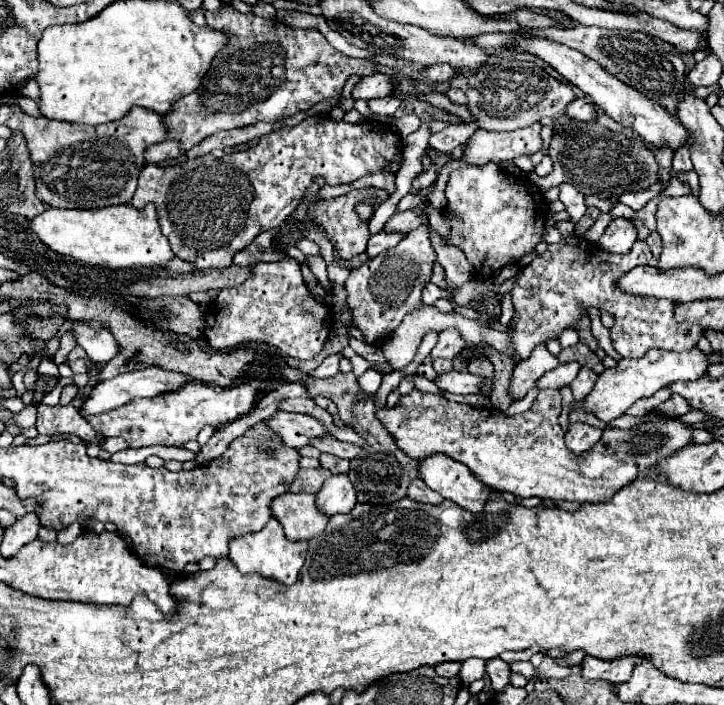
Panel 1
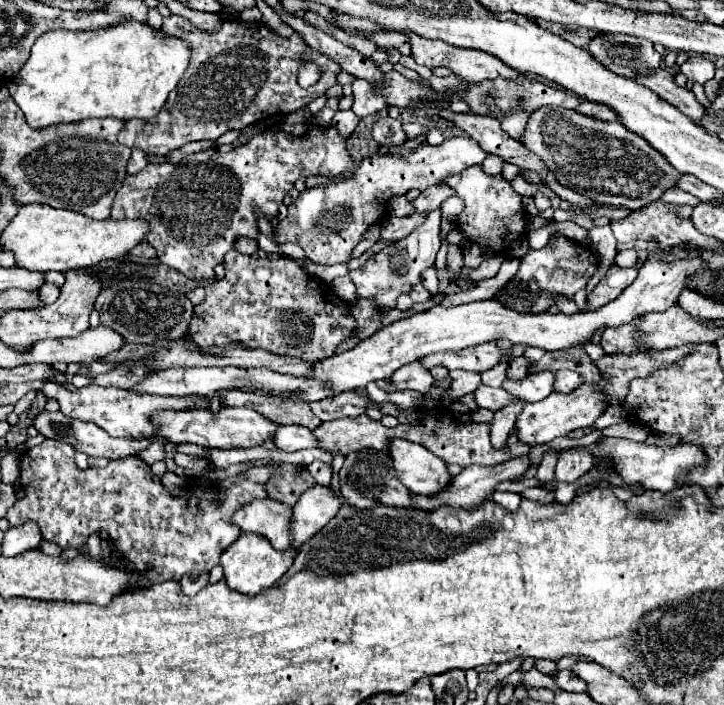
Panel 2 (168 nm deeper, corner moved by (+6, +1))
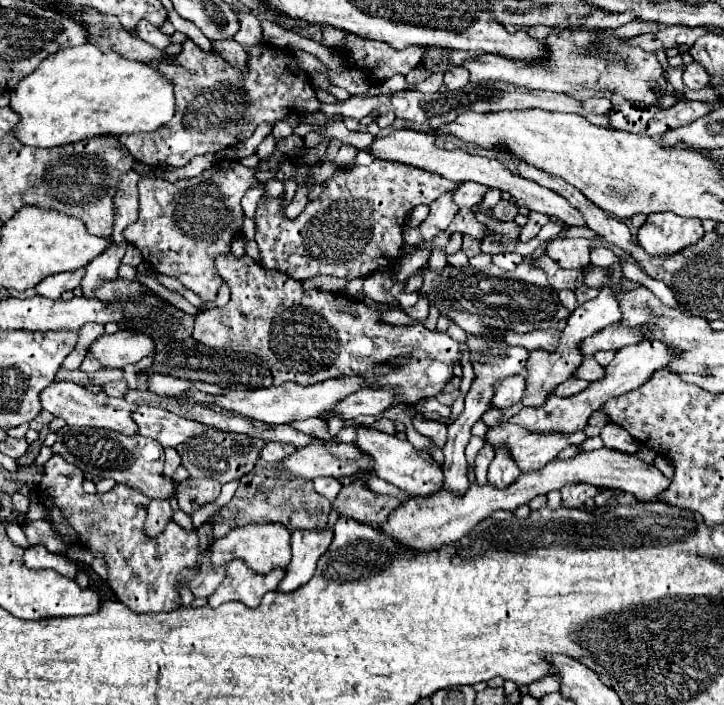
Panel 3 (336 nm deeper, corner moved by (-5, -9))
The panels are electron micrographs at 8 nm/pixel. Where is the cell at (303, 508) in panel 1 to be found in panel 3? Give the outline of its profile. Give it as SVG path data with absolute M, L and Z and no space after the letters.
M247 524L241 528L233 528L225 538L213 542L213 558L215 566L229 562L233 558L243 558L255 572L269 572L277 566L287 566L291 562L291 530L285 524Z

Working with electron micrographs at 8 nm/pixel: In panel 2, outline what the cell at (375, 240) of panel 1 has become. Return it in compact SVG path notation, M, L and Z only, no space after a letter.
M412 214L412 216L406 216L406 218L396 218L396 216L390 216L388 222L382 226L382 234L380 238L382 240L388 240L388 242L398 242L402 240L404 236L408 236L414 228L418 228L424 218L428 214Z

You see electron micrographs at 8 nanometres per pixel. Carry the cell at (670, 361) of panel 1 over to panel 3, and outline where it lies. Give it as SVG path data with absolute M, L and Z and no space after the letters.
M499 424L495 428L489 428L485 440L493 442L495 448L499 444L507 444L511 448L511 454L515 456L515 462L519 464L521 472L543 468L547 462L551 462L565 446L569 444L581 444L587 440L585 432L579 430L575 434L563 434L563 432L529 432L527 428L521 428L517 424Z

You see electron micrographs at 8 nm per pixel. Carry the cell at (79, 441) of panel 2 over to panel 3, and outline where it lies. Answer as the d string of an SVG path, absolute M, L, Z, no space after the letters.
M65 426L57 434L57 442L53 444L55 454L63 454L67 462L79 466L83 472L93 474L95 478L113 478L119 484L127 484L151 498L169 498L175 494L175 486L171 478L163 474L163 446L157 440L145 436L123 436L117 432L97 430L97 428L73 428Z

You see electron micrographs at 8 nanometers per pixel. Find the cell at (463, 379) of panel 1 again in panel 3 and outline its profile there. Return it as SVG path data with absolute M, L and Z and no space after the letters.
M643 340L639 344L633 344L633 346L625 346L621 350L617 350L617 356L613 358L613 362L605 368L605 378L599 380L599 382L591 382L587 390L571 396L571 398L559 398L555 394L547 396L545 404L543 406L537 406L537 408L521 408L515 416L509 418L509 422L513 424L519 424L531 432L565 432L565 434L571 434L571 432L577 432L577 430L583 430L589 416L599 410L607 400L615 398L615 396L621 396L625 392L631 392L631 390L637 390L641 384L645 384L659 368L667 366L671 360L679 358L681 352L677 348L671 348L667 346L665 342L661 340Z

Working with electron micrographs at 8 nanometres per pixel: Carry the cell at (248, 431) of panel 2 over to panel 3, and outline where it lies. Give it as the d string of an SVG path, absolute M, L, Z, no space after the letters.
M139 406L133 412L133 416L135 422L139 424L139 434L159 440L163 448L177 448L189 438L205 436L211 430L211 426L203 422L181 418L163 408L153 408L153 406Z

